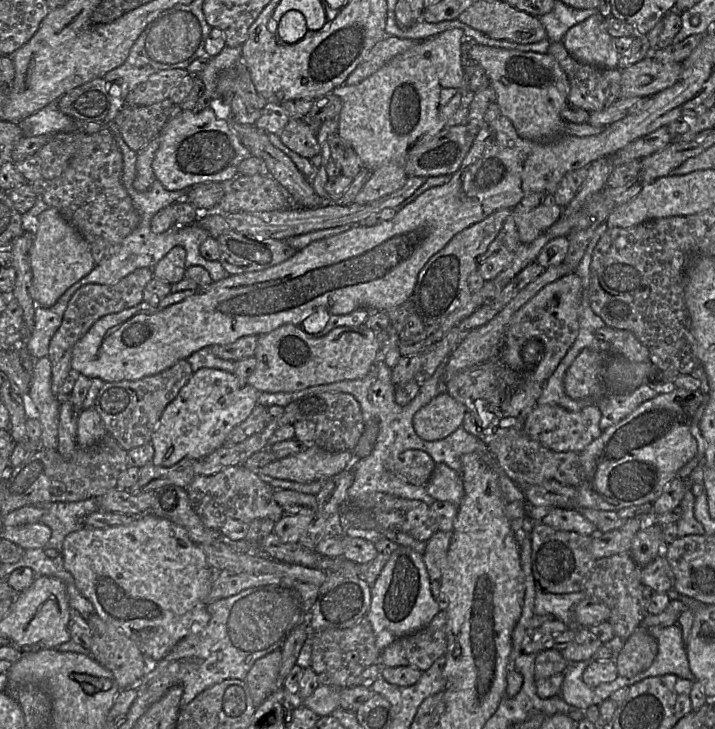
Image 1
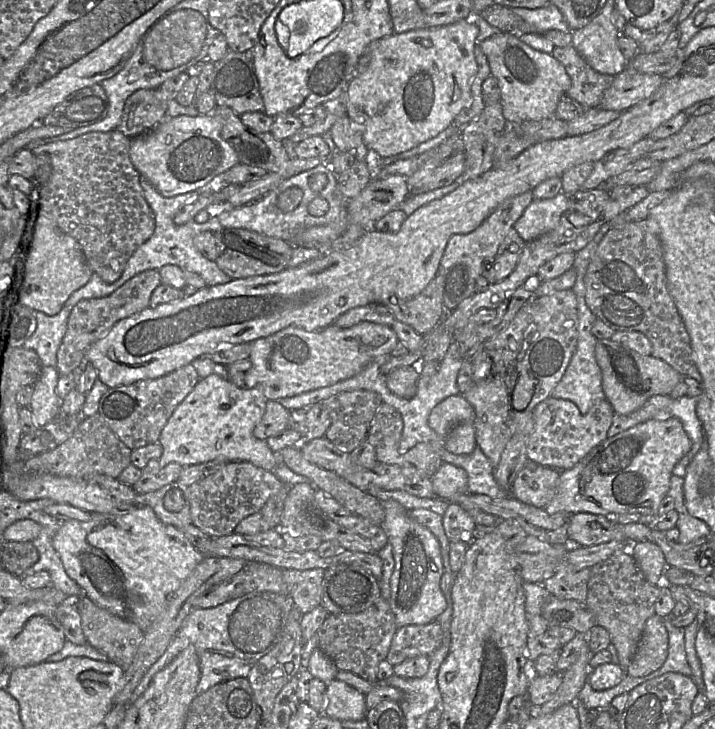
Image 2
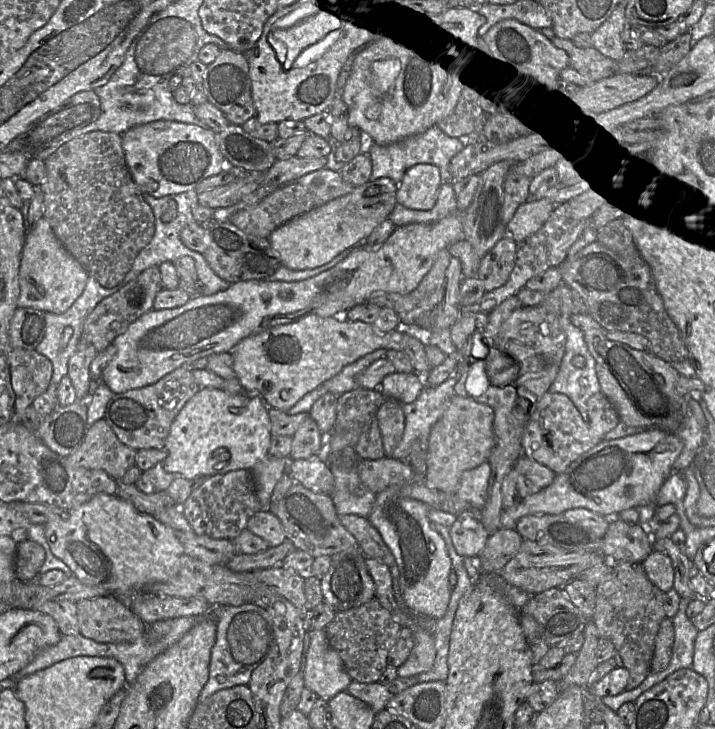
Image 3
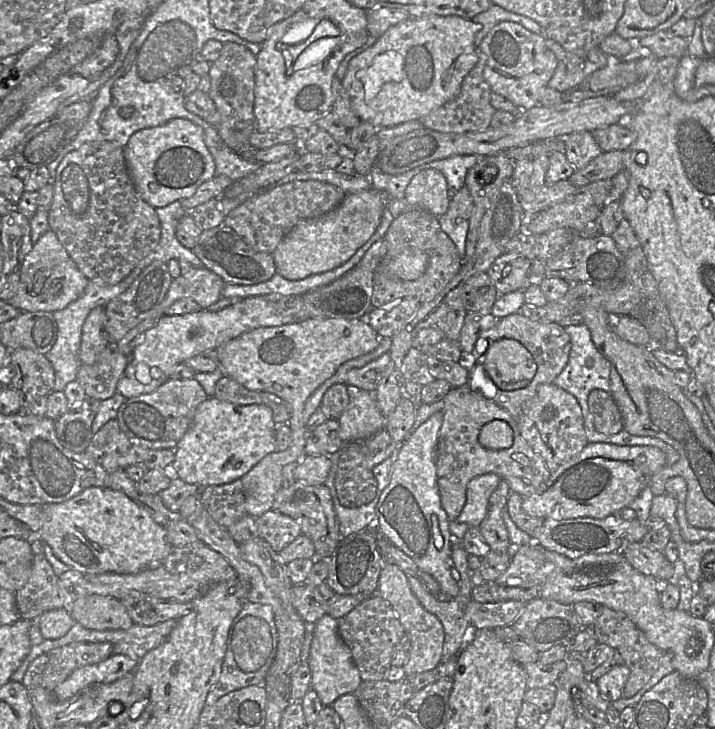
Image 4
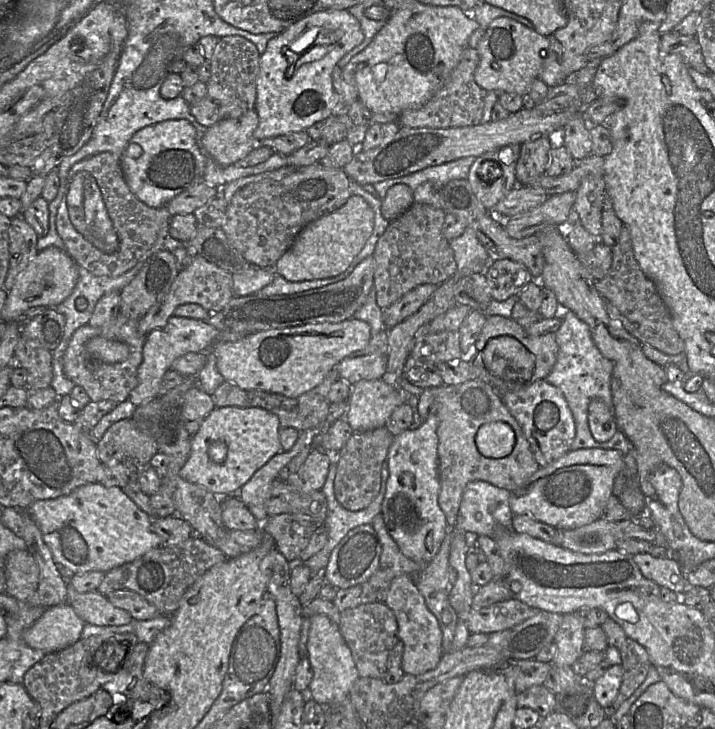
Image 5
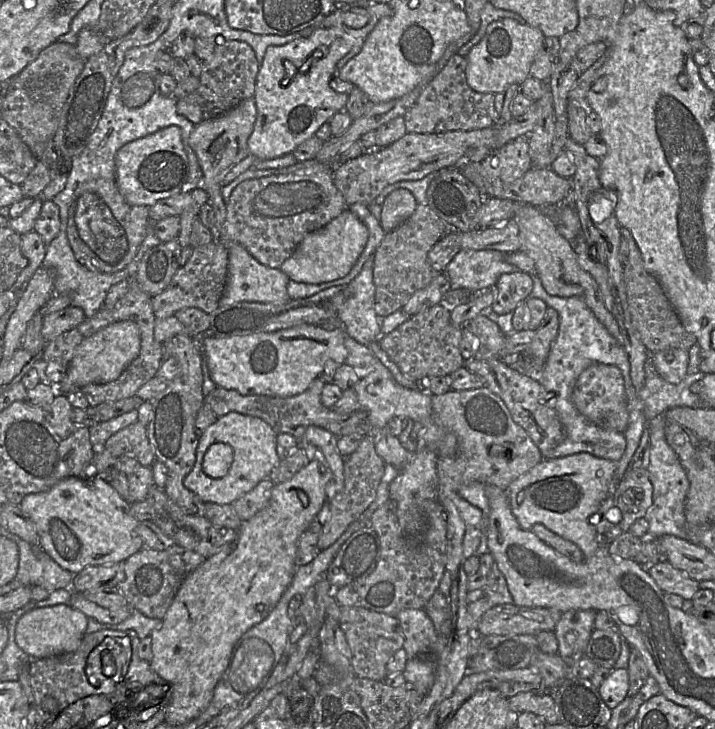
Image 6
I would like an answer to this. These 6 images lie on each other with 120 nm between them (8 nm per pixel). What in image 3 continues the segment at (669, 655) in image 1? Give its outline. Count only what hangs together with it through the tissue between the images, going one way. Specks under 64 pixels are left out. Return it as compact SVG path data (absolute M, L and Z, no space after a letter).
M681 598L677 612L670 618L674 629L674 642L671 659L667 667L660 672L650 673L649 679L642 682L641 686L638 687L639 693L643 693L678 669L692 667L694 642L699 630L686 615L686 608L690 599Z

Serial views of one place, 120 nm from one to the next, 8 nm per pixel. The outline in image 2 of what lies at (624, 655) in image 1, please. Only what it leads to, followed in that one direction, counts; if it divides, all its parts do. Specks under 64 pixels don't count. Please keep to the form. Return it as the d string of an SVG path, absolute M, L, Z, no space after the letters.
M650 617L644 626L637 651L626 671L632 677L646 676L662 667L669 651L669 636L664 618Z

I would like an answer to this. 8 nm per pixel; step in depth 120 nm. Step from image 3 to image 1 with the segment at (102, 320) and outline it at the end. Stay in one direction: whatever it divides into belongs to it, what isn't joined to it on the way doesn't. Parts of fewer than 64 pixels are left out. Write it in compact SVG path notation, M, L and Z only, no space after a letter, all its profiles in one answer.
M141 268L127 275L116 284L86 284L73 294L64 312L61 325L50 341L47 356L52 368L51 389L54 395L61 401L62 397L60 397L59 391L72 370L71 359L74 345L88 332L92 325L103 316L118 313L143 302L144 288L152 278L153 271L151 269Z

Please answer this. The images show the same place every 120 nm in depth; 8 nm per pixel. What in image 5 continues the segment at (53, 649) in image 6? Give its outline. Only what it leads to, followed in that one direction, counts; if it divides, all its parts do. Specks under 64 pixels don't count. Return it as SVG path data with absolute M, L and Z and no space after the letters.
M68 604L46 608L32 626L23 632L27 646L46 654L65 649L81 639L85 622Z

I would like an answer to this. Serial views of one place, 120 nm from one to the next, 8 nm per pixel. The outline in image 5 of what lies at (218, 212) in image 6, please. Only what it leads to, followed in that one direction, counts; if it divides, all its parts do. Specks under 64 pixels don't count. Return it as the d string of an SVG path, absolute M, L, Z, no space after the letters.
M255 109L238 118L220 120L207 127L201 144L220 165L236 164L256 147L253 133L258 124L259 117Z

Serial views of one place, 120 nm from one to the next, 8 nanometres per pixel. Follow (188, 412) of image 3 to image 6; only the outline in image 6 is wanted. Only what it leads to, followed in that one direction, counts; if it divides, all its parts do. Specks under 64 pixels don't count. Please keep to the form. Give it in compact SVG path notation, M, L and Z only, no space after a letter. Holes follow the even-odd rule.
M229 412L218 417L199 437L196 460L192 470L184 478L186 488L194 492L204 502L232 504L250 492L262 480L267 479L277 467L280 458L276 451L277 433L265 421L258 417ZM214 443L225 443L232 447L234 458L232 465L222 478L211 478L203 472L203 458Z

